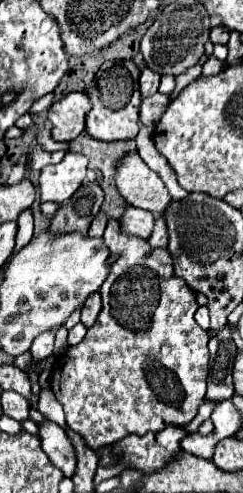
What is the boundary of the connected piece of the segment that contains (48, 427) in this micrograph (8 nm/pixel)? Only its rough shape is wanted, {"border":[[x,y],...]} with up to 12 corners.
{"border":[[50,419],[38,429],[42,451],[66,477],[76,455],[64,429]]}

